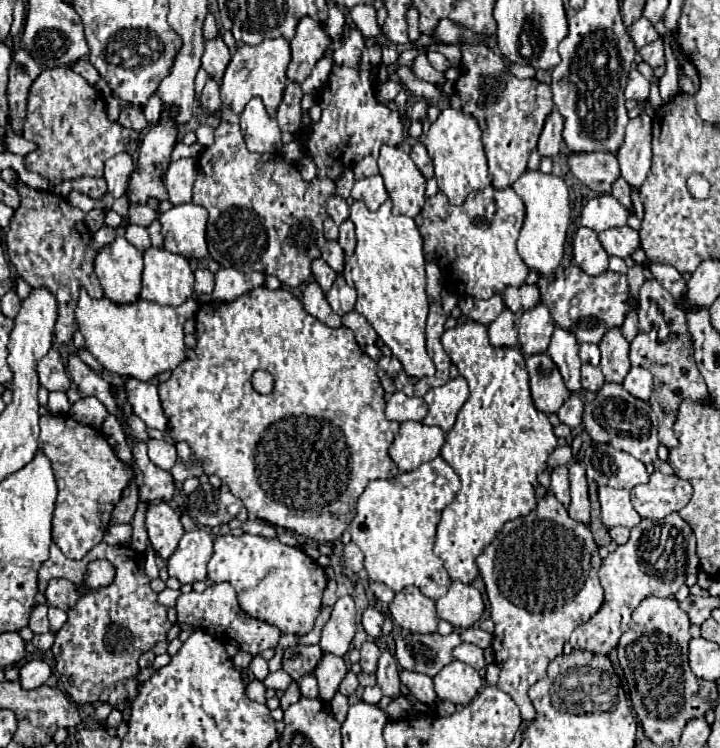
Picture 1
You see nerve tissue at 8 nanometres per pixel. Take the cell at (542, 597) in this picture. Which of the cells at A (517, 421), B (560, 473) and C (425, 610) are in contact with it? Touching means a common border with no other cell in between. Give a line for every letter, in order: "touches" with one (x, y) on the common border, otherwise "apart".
A: touches (499, 531)
B: touches (557, 499)
C: apart

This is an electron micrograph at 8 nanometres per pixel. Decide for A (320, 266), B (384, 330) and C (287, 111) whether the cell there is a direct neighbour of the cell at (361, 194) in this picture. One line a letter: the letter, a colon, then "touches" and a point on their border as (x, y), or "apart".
A: apart
B: touches (368, 208)
C: apart

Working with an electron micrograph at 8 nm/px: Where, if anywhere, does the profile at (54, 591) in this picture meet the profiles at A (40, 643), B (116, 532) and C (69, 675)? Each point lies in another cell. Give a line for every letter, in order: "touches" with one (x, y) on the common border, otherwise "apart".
A: apart
B: apart
C: touches (64, 579)

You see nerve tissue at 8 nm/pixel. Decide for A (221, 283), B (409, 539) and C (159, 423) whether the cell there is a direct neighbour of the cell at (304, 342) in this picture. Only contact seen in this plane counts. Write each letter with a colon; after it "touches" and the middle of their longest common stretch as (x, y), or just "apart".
A: touches (238, 296)
B: touches (364, 490)
C: touches (162, 407)

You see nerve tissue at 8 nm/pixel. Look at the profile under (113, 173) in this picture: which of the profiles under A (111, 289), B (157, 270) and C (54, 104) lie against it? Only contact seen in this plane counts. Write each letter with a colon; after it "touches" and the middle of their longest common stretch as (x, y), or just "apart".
A: apart
B: apart
C: touches (112, 156)

